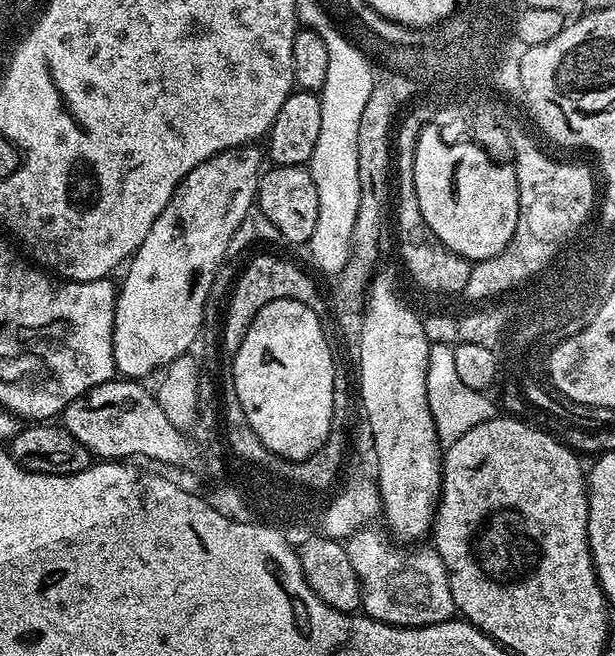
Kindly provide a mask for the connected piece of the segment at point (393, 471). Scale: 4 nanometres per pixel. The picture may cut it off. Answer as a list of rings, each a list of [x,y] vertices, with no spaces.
[[[377,275],[372,280],[370,287],[366,293],[367,300],[363,305],[364,325],[360,328],[358,341],[361,344],[361,366],[360,366],[360,389],[359,403],[362,405],[363,411],[368,411],[367,431],[370,433],[370,444],[376,447],[376,476],[375,483],[380,490],[380,506],[382,509],[382,520],[385,520],[387,531],[391,533],[397,541],[400,542],[420,542],[424,535],[431,533],[434,528],[436,518],[436,510],[440,502],[440,490],[442,487],[442,445],[438,434],[436,433],[436,423],[430,414],[430,402],[428,401],[428,354],[430,351],[430,343],[423,332],[423,319],[408,309],[408,304],[392,289],[392,280],[388,276]]]

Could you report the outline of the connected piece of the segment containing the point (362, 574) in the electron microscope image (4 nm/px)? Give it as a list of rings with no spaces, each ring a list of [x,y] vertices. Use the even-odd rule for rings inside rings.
[[[376,526],[356,532],[343,541],[343,546],[360,583],[363,615],[395,628],[425,628],[457,615],[448,571],[435,547],[401,546],[390,539],[387,531],[379,532]]]

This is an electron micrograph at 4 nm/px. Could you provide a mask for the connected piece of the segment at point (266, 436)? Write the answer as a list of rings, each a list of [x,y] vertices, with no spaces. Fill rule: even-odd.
[[[275,300],[266,306],[262,306],[262,310],[258,310],[256,320],[250,322],[236,356],[232,358],[234,390],[238,394],[238,402],[242,404],[242,414],[246,414],[246,422],[250,426],[250,430],[254,430],[254,434],[262,442],[262,446],[266,446],[266,450],[270,450],[275,456],[289,462],[310,459],[324,445],[331,432],[332,411],[334,410],[335,366],[332,361],[334,348],[331,343],[328,345],[328,340],[330,341],[329,333],[326,331],[326,326],[324,330],[324,324],[320,321],[320,316],[314,309],[316,308],[311,303],[294,302],[293,300]]]

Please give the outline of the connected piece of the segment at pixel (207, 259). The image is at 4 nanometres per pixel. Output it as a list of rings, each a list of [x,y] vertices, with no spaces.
[[[245,146],[243,148],[234,148],[231,152],[219,152],[217,156],[212,156],[206,162],[199,164],[177,186],[175,194],[172,195],[170,202],[166,206],[166,210],[162,210],[162,214],[158,216],[154,226],[150,226],[150,234],[146,234],[142,246],[136,251],[136,255],[131,257],[130,263],[127,265],[127,268],[129,267],[128,273],[124,276],[124,285],[122,283],[119,285],[116,298],[116,325],[112,331],[112,353],[116,359],[116,372],[121,377],[144,378],[140,376],[150,375],[155,368],[164,370],[172,360],[185,355],[189,351],[188,347],[195,342],[196,335],[199,334],[200,327],[204,324],[204,307],[207,306],[208,295],[211,294],[212,288],[214,289],[216,284],[216,273],[229,255],[230,238],[234,238],[234,230],[238,230],[238,222],[242,222],[242,218],[246,218],[246,214],[256,204],[256,189],[260,186],[262,175],[260,156],[262,160],[261,149],[259,152],[256,146]]]

